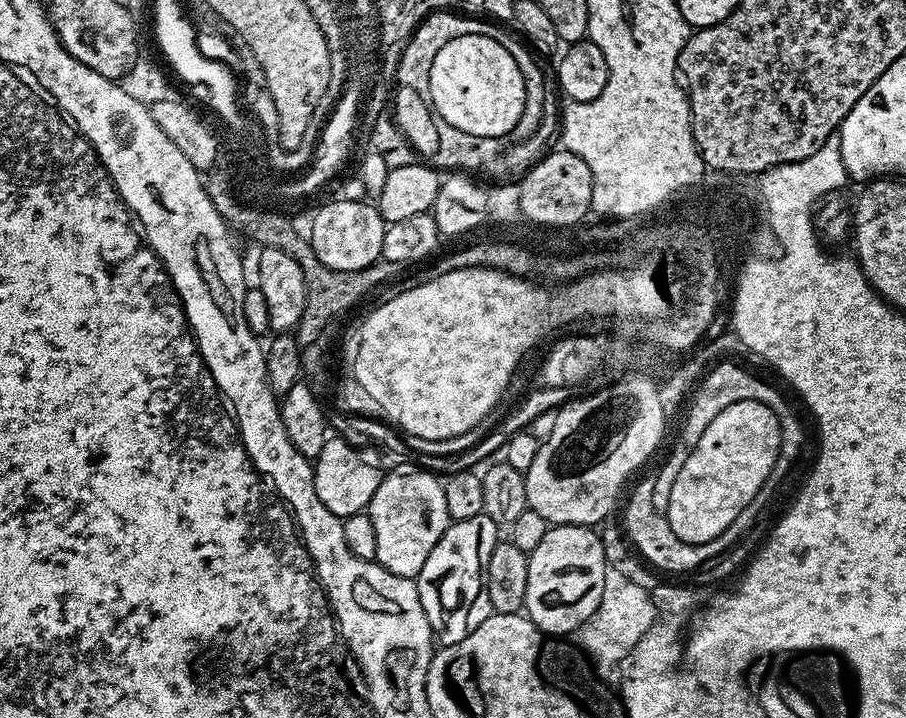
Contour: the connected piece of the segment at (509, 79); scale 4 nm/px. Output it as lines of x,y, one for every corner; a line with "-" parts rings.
459,36
438,50
434,66
430,66
430,98
441,119
450,126
466,134
504,138
511,133
524,109
523,78
518,74
514,58
499,42
486,36

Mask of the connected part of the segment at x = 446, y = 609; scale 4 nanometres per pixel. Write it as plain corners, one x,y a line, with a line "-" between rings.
483,514
451,521
442,538
438,538
438,546
430,550
430,558
426,558
422,570
414,578
432,635
441,645
462,642
462,638
478,630
493,613
486,590
486,566
498,543
496,532
498,525

